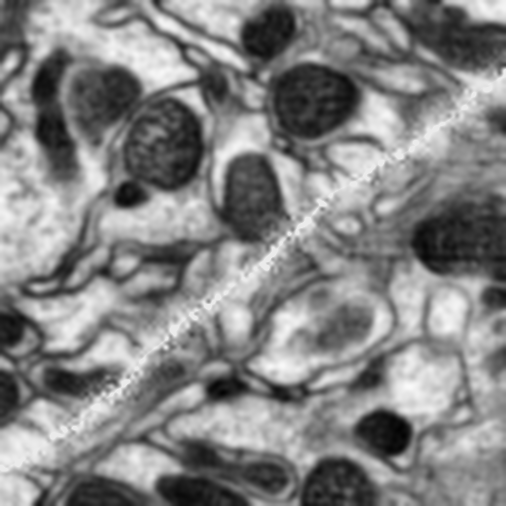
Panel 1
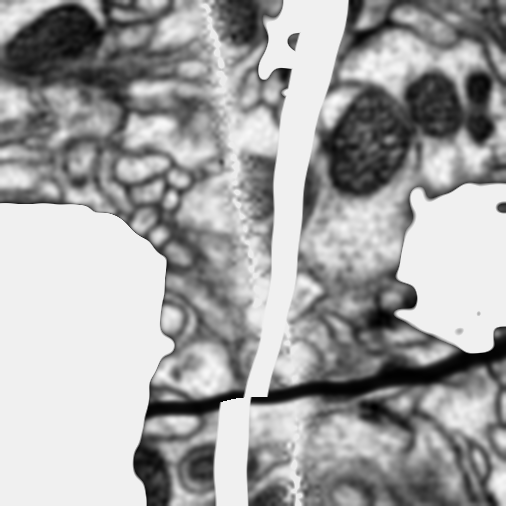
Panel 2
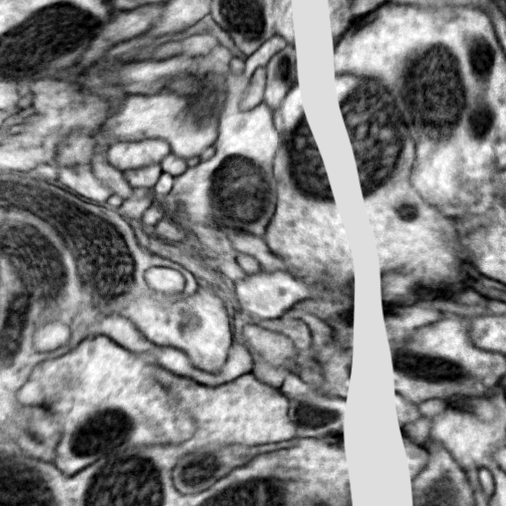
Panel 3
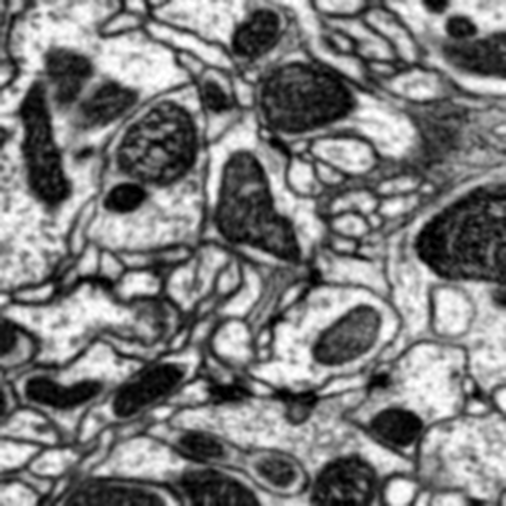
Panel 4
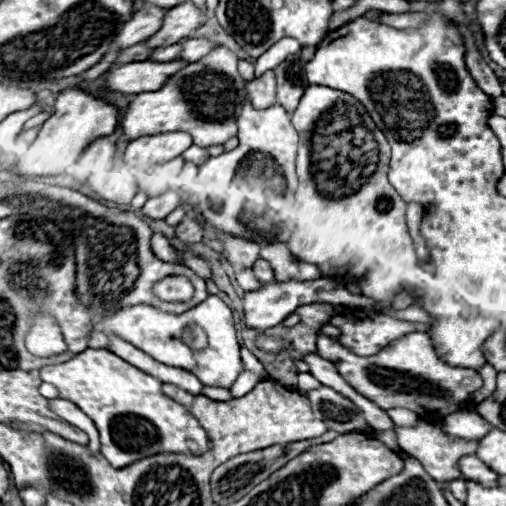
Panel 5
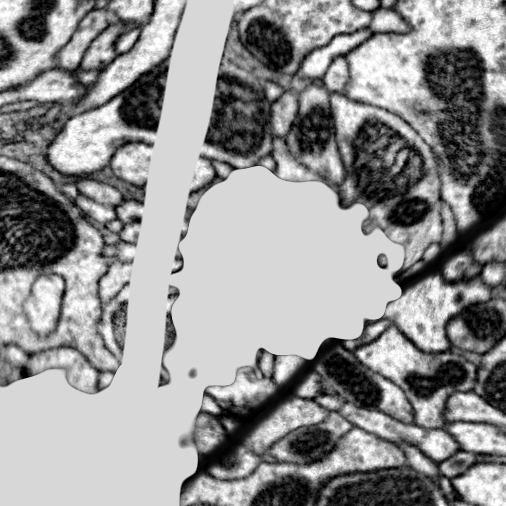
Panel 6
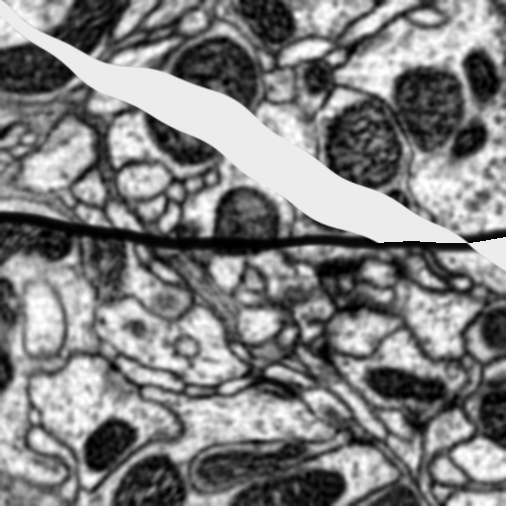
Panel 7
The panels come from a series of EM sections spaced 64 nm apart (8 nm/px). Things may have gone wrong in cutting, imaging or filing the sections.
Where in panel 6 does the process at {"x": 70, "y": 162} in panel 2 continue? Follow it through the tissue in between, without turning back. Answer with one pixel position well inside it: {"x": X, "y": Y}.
{"x": 102, "y": 193}

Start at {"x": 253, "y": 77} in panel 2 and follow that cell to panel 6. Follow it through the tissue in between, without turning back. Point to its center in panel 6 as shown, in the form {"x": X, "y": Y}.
{"x": 283, "y": 115}

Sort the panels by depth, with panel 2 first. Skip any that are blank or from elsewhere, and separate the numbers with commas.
2, 3, 5, 7, 1, 4, 6

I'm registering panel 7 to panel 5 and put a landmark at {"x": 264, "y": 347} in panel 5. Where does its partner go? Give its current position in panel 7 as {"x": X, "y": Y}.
{"x": 264, "y": 354}

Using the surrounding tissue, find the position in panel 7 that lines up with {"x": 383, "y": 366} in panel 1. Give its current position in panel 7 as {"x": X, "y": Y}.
{"x": 106, "y": 372}

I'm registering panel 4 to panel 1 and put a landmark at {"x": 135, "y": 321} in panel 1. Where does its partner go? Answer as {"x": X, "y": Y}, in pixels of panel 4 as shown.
{"x": 119, "y": 332}

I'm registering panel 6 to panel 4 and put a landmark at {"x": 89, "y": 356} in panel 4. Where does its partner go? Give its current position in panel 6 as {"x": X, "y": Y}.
{"x": 402, "y": 341}

